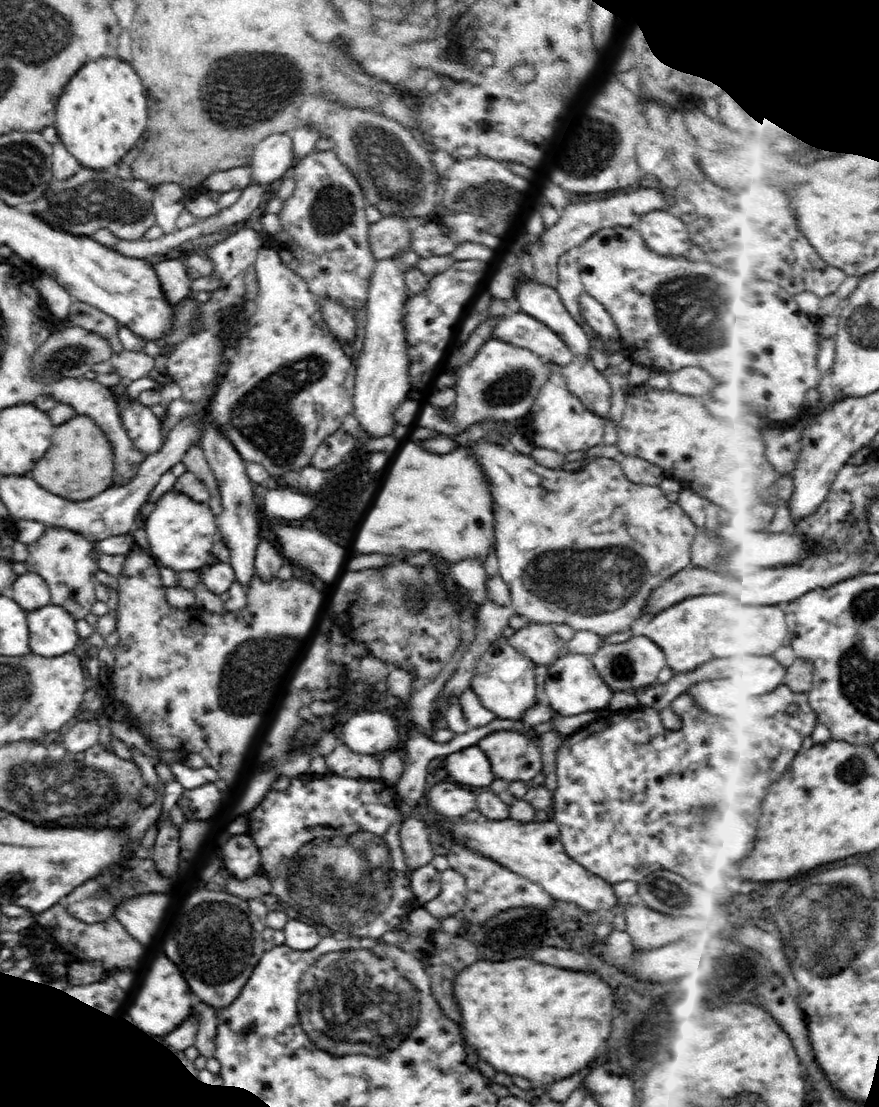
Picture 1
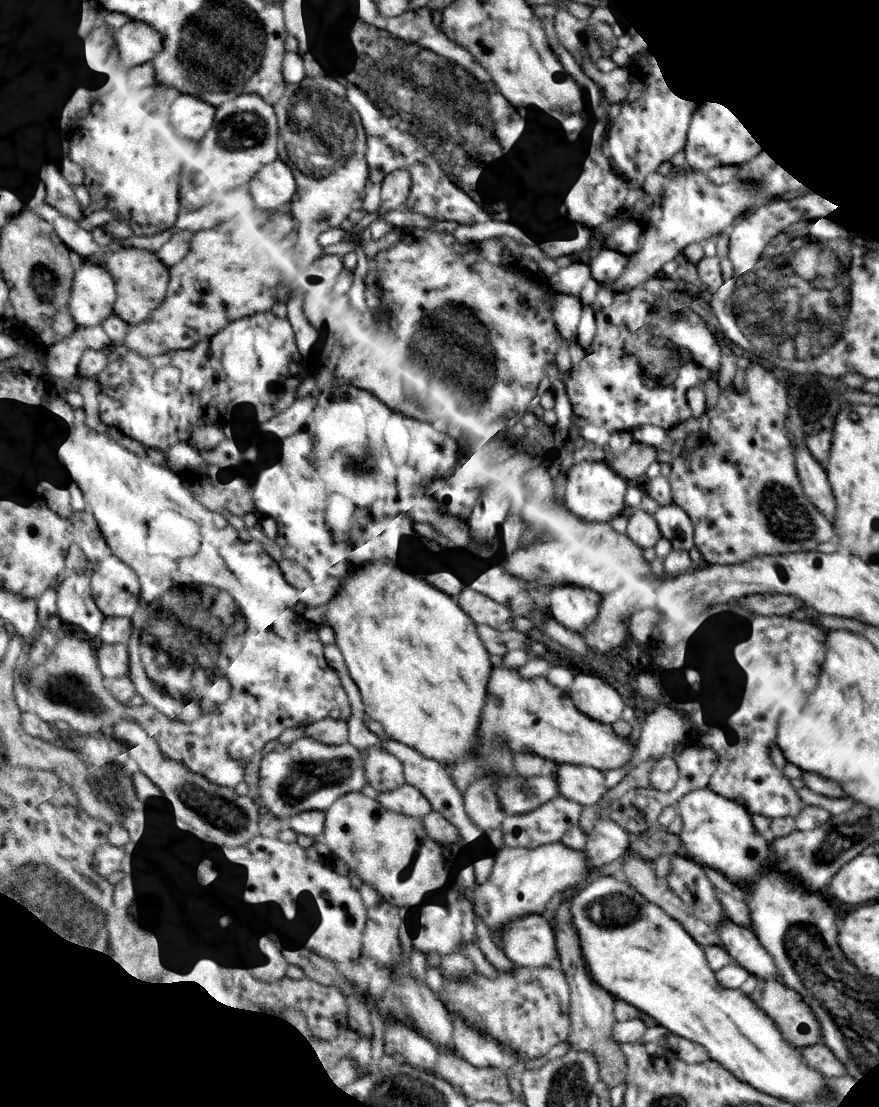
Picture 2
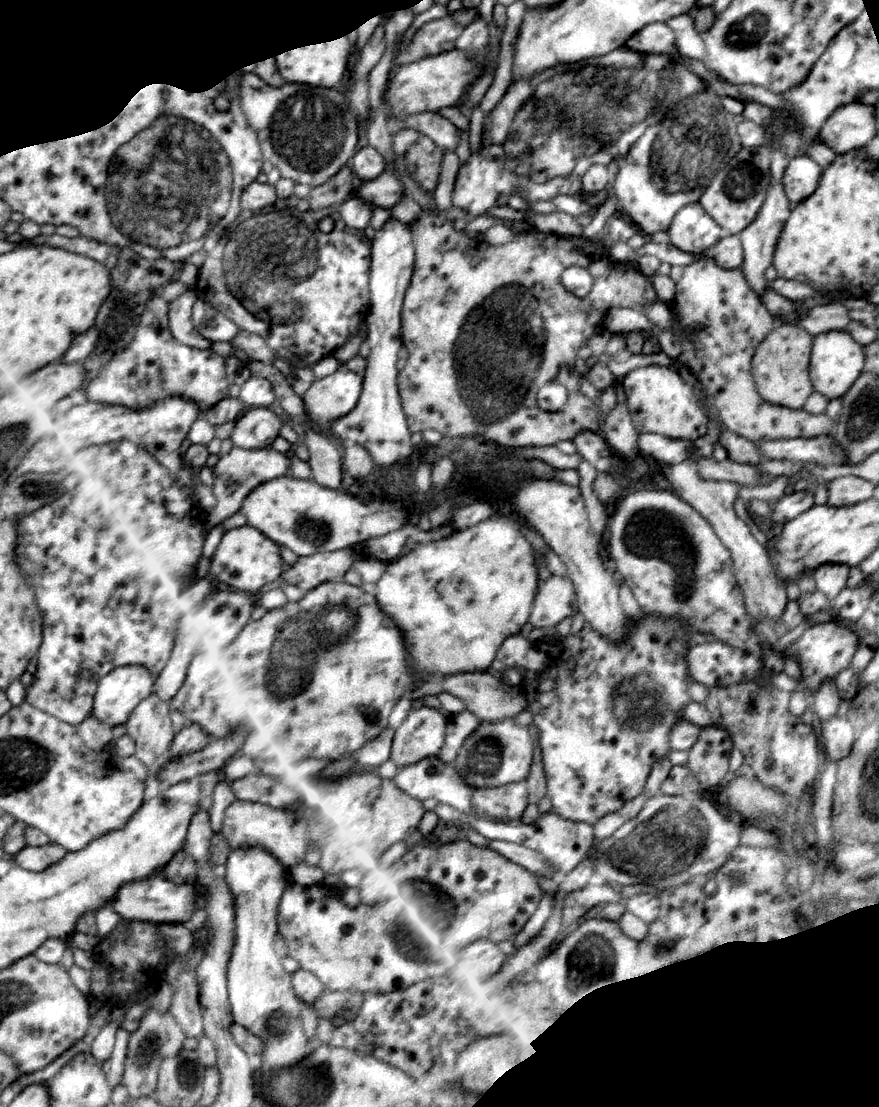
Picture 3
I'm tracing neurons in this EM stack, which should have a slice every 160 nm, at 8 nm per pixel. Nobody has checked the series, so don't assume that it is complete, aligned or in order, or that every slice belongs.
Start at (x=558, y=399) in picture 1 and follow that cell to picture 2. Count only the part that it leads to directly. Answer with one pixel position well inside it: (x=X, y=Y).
(x=383, y=773)

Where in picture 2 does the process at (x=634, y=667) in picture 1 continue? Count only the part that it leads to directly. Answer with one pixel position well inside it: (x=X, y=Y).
(x=592, y=697)

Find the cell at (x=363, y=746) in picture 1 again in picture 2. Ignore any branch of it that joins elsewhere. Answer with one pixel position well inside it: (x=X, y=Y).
(x=596, y=494)

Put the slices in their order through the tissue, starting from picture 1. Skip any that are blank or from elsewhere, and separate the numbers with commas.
1, 3, 2

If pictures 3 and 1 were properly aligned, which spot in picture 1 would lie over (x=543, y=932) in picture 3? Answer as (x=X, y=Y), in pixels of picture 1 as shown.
(x=604, y=198)

